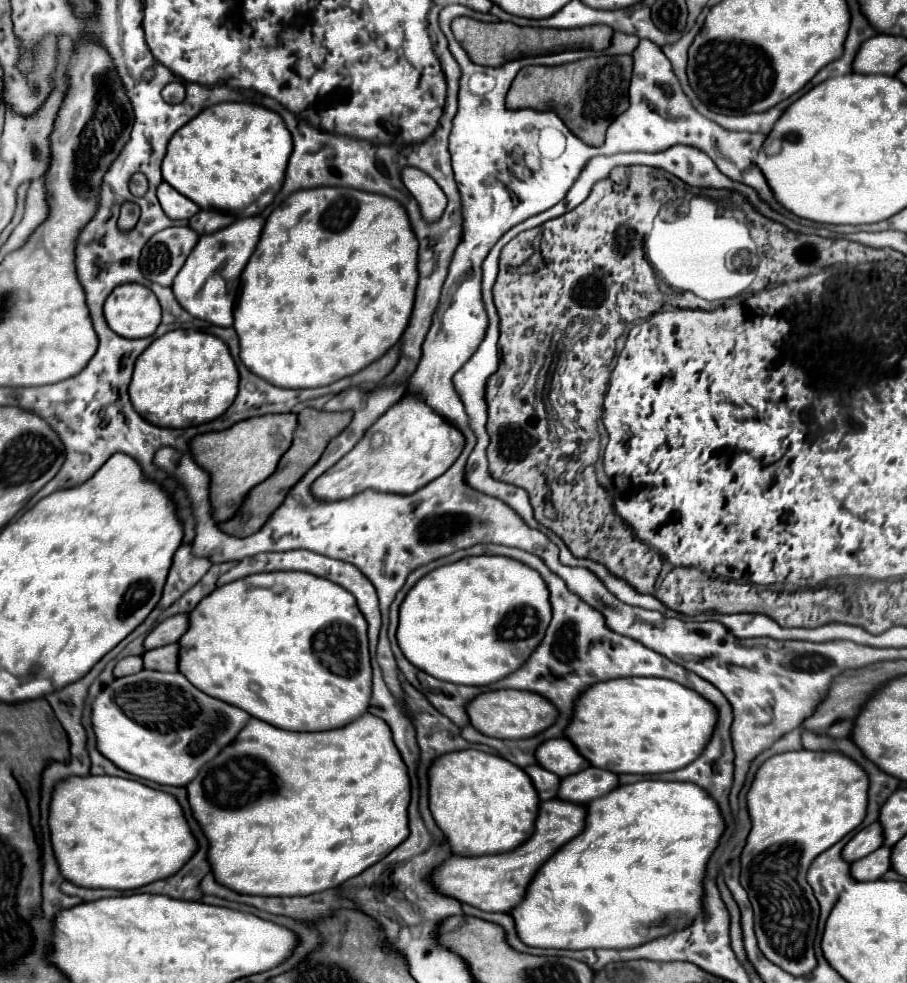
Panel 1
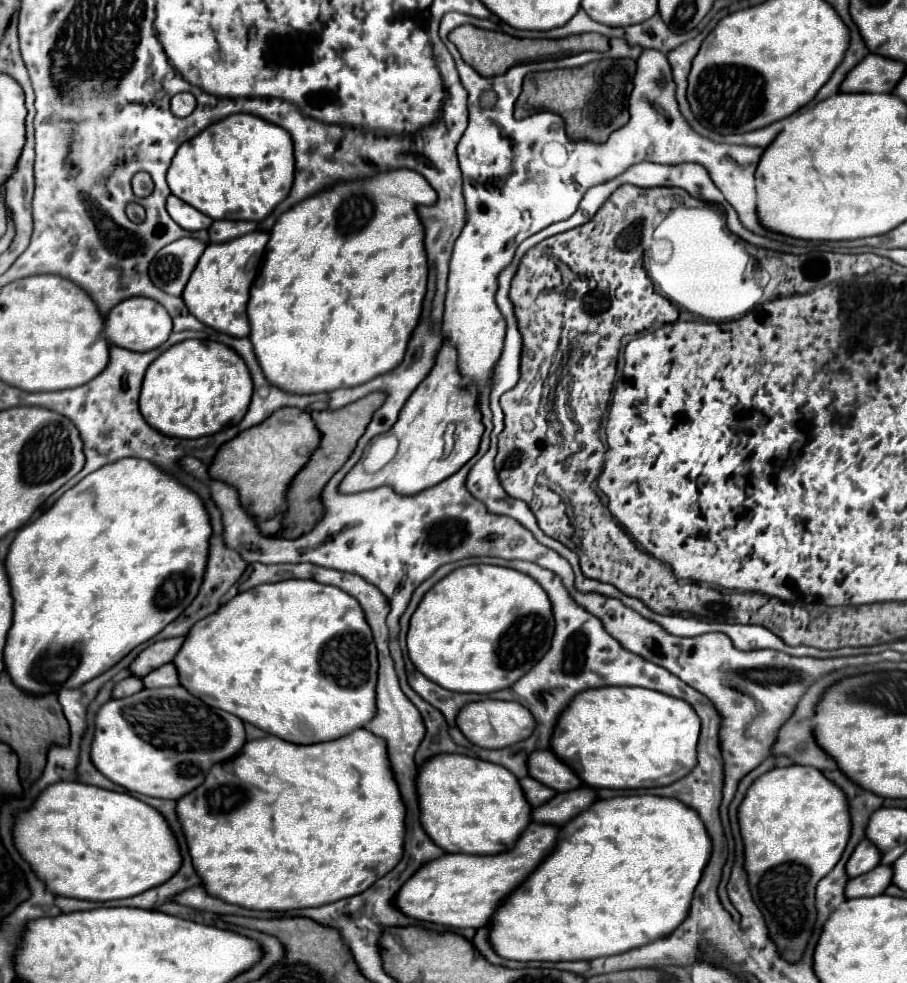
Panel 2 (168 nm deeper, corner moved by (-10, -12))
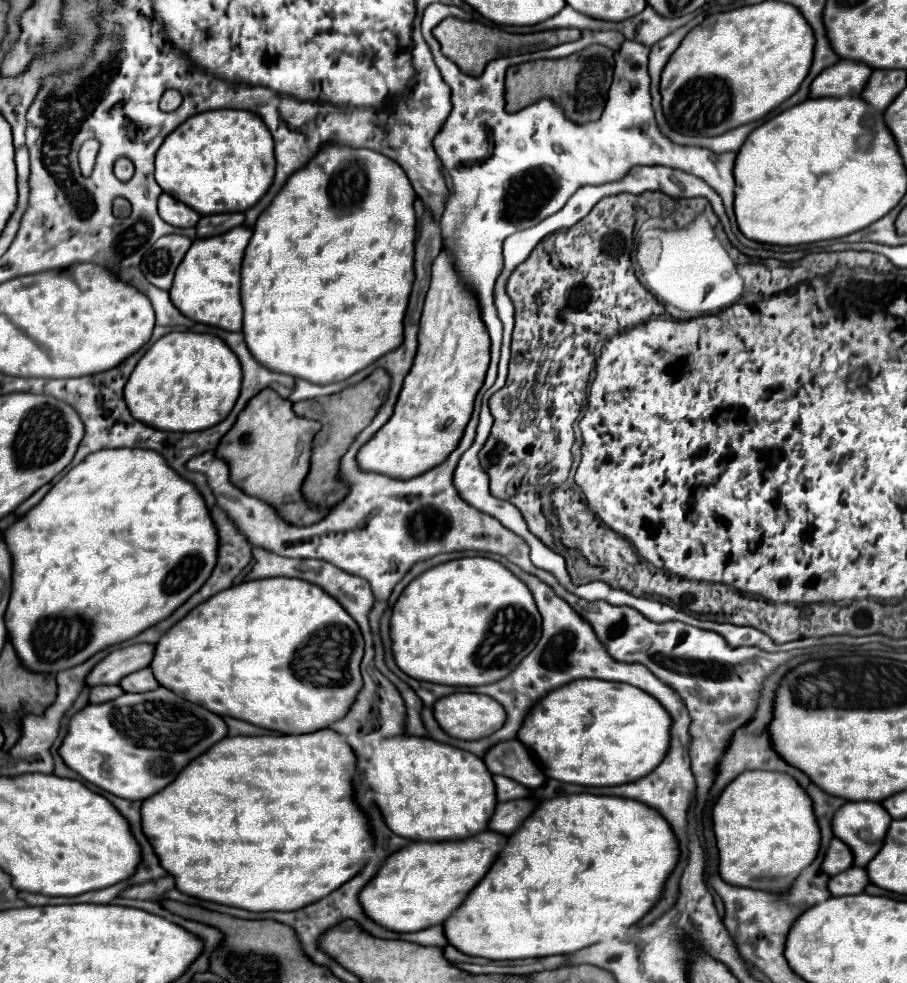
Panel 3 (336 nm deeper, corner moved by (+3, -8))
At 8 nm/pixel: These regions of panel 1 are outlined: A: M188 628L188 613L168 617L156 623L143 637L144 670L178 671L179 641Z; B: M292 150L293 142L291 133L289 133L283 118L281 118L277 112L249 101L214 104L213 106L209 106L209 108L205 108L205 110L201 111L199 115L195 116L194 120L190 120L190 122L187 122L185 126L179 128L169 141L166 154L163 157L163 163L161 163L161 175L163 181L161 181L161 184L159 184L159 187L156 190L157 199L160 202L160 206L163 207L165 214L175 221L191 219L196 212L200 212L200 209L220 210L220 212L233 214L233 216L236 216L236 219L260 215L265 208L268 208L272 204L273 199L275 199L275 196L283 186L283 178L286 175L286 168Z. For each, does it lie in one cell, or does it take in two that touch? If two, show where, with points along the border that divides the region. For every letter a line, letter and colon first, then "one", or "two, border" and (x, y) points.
A: two, border (176, 643), (168, 643), (144, 651)
B: two, border (163, 181), (166, 181), (191, 199), (199, 209)

